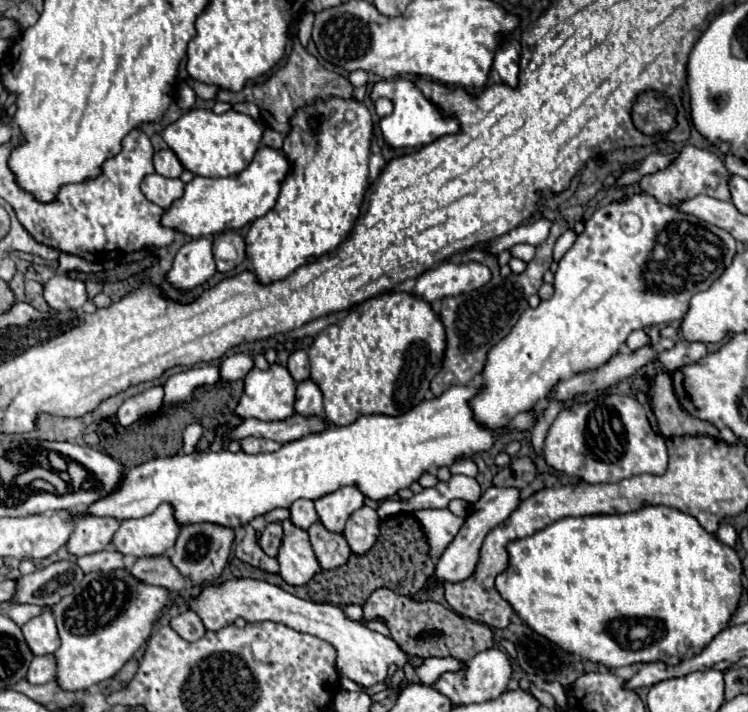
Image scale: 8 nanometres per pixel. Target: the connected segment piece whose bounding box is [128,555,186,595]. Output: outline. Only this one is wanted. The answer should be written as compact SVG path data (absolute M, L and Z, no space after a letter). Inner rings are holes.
M164 555L162 557L136 559L128 571L136 579L140 579L142 583L164 587L174 595L178 595L186 587L186 579L176 571L176 567Z

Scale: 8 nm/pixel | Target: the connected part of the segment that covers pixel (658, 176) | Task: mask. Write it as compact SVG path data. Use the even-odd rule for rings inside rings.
M686 145L668 169L652 173L652 175L644 175L640 185L648 195L656 197L660 203L666 203L666 205L672 205L672 203L676 205L676 203L680 203L684 199L692 199L696 195L710 195L714 199L730 201L730 187L728 187L730 177L732 177L732 173L724 167L724 161L716 153L712 153L708 149L698 149L698 147Z

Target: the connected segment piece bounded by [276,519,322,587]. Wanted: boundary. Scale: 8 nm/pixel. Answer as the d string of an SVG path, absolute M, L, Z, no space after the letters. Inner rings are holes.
M288 519L282 523L284 527L284 537L278 553L278 563L280 563L280 577L288 585L304 585L308 579L312 579L316 573L320 573L320 565L316 561L316 555L310 547L308 533L294 527Z

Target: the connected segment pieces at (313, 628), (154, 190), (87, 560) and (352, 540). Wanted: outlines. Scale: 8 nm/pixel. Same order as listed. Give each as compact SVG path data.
M236 579L236 581L226 581L218 587L206 585L204 591L200 593L198 599L192 599L188 603L190 609L194 609L208 631L218 631L228 625L232 625L238 617L244 617L248 623L254 621L276 621L284 623L296 631L316 635L324 641L330 641L336 651L336 667L338 673L352 679L354 683L362 687L372 687L374 683L382 683L388 677L388 671L394 667L402 667L408 661L408 655L388 637L370 631L362 623L350 621L344 615L344 609L330 605L330 603L314 603L314 601L304 601L300 597L294 597L286 591L282 591L276 585L256 581L256 579Z
M152 173L144 177L142 193L154 205L168 209L176 199L184 195L184 183L180 179L166 179L158 173Z
M106 549L100 553L92 553L92 555L84 555L80 557L76 563L84 573L92 573L92 571L112 571L112 569L120 569L124 567L124 557L114 551L114 549Z
M360 507L360 511L354 511L350 515L344 529L344 537L354 555L366 555L372 549L378 539L378 525L380 517L370 507Z

